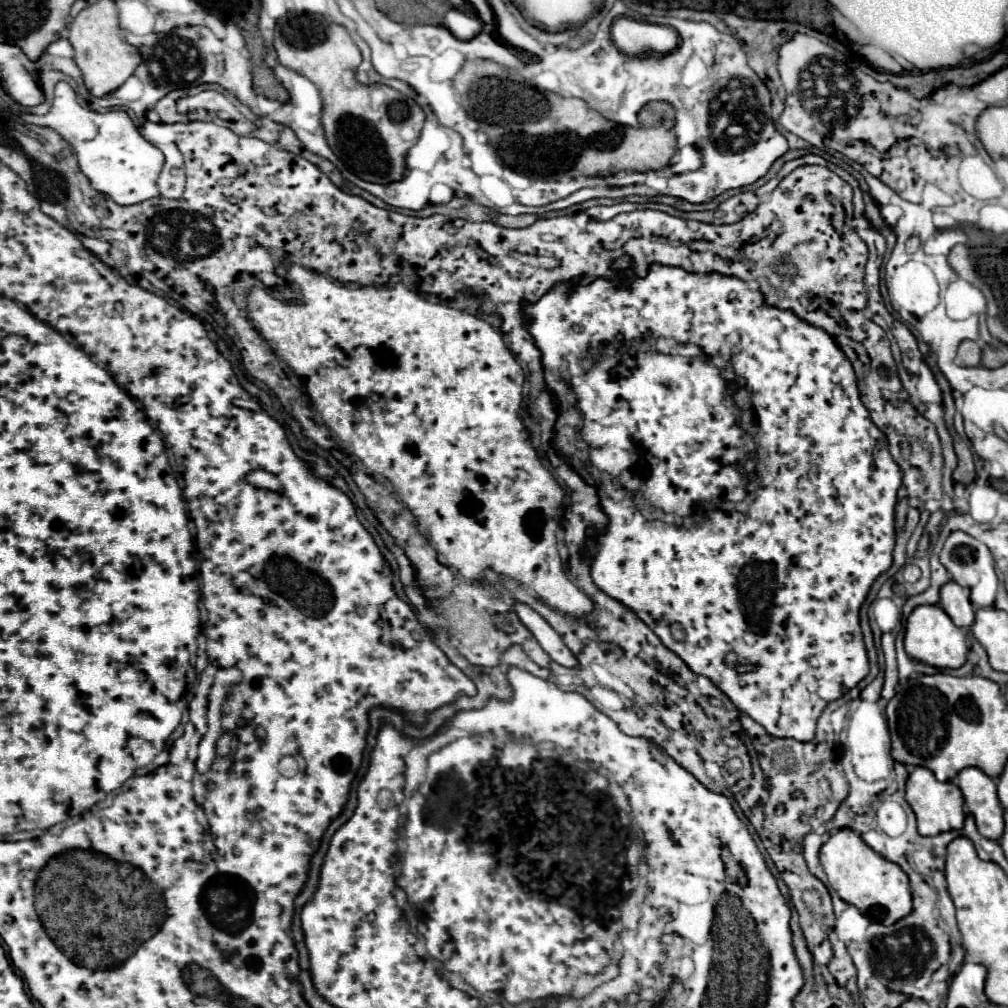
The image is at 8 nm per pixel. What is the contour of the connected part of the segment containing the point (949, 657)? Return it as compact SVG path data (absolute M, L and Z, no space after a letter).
M920 605L916 607L910 617L906 619L906 633L904 633L904 649L916 661L938 669L956 669L966 663L966 631L956 627L952 619L940 609L938 605Z

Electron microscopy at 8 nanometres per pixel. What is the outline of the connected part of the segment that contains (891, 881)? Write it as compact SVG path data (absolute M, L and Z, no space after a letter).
M848 827L834 831L820 849L820 863L826 871L830 887L846 903L856 905L870 921L892 925L910 913L912 893L908 887L908 875L896 863L884 859L868 847L856 831Z

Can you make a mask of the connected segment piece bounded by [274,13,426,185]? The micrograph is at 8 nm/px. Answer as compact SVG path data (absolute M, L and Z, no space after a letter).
M286 15L276 25L274 49L284 67L294 69L318 87L324 101L322 125L326 141L336 157L364 181L386 185L402 179L406 169L404 157L418 141L426 115L414 99L396 89L386 85L368 87L356 81L362 55L348 31L328 23L322 15Z

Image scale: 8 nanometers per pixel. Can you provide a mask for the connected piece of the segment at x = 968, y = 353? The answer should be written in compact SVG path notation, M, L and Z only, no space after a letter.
M962 341L958 347L956 363L962 367L976 367L982 361L982 345L978 341Z

